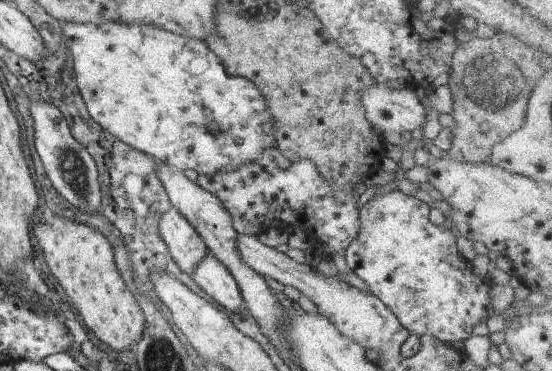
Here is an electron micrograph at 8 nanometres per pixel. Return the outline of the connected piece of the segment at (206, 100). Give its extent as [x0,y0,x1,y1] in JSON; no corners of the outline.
[61,20,276,176]

